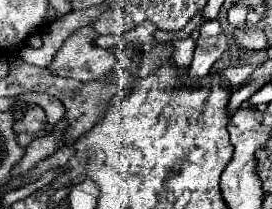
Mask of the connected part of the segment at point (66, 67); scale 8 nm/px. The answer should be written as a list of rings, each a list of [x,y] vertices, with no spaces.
[[[89,26],[75,30],[57,52],[49,70],[57,76],[75,78],[75,80],[97,80],[109,78],[117,64],[117,58],[111,50],[95,46],[98,34]]]

